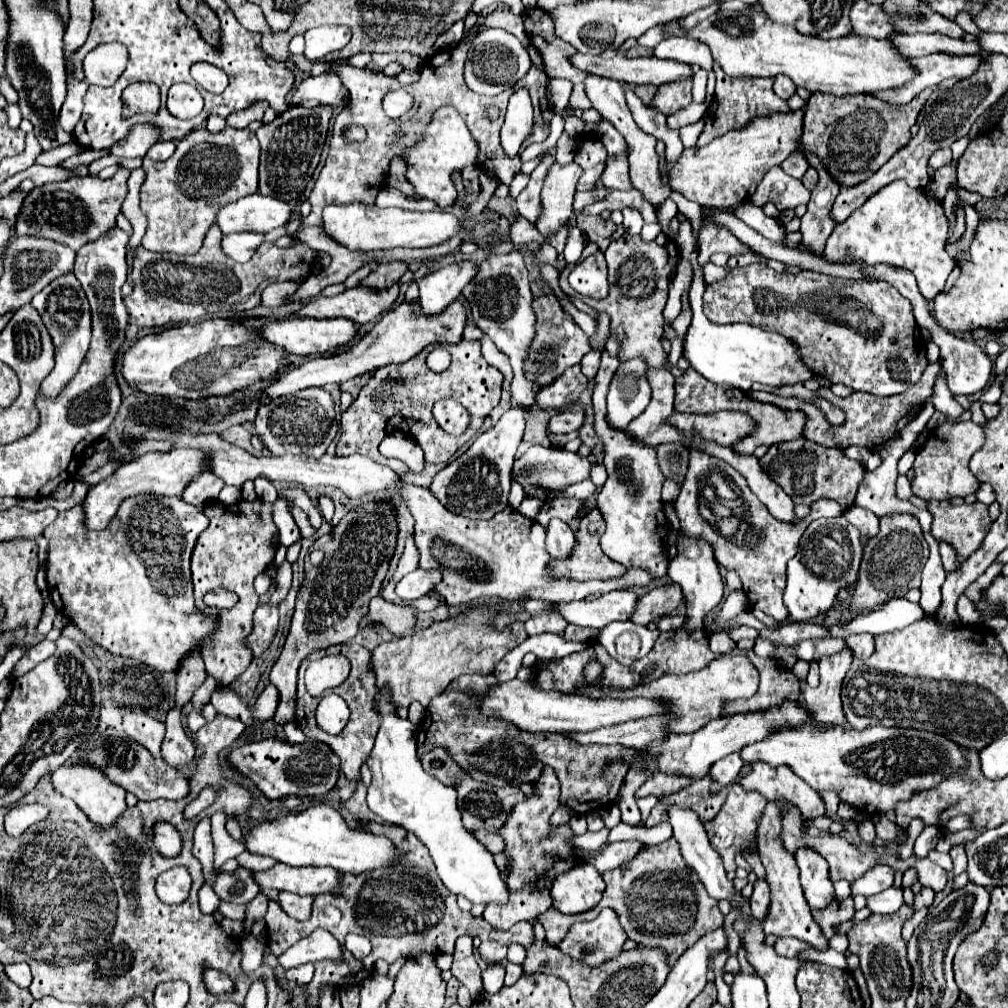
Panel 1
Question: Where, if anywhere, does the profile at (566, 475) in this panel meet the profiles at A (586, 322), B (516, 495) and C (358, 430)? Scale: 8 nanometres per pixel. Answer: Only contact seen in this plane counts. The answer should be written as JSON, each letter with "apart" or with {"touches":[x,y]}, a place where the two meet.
{"A":"apart","B":{"touches":[518,483]},"C":"apart"}

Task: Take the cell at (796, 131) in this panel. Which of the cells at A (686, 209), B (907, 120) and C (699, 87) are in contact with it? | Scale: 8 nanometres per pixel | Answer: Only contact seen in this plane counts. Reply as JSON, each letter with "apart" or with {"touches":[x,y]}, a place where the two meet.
{"A":{"touches":[688,198]},"B":{"touches":[802,125]},"C":"apart"}

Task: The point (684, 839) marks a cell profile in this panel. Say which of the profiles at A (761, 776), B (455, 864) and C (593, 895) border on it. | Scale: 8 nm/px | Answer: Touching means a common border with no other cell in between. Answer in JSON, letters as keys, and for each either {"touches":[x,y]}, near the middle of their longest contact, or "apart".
{"A":"apart","B":"apart","C":"apart"}

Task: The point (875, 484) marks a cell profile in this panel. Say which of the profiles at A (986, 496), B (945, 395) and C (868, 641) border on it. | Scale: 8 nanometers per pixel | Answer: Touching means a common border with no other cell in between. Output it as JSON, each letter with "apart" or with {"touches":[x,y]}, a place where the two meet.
{"A":"apart","B":{"touches":[933,403]},"C":"apart"}

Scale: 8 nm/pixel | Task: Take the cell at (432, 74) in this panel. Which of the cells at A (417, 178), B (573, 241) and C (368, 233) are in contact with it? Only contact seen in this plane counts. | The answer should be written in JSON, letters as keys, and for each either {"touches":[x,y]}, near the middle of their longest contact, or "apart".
{"A":{"touches":[462,119]},"B":"apart","C":{"touches":[344,204]}}

